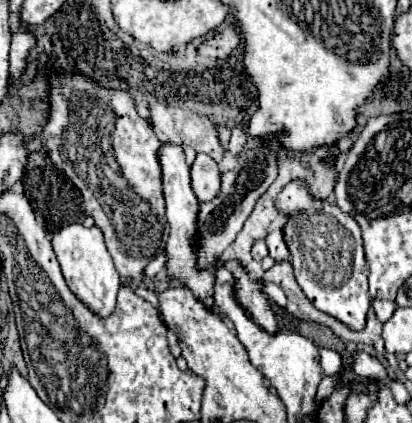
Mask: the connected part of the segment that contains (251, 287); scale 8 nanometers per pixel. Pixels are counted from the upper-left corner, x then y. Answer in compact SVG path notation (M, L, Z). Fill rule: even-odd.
M224 260L222 262L232 274L234 274L234 298L244 308L244 312L258 324L264 332L276 334L280 324L276 320L276 314L270 306L268 294L264 292L264 282L254 280L248 276L240 260Z

